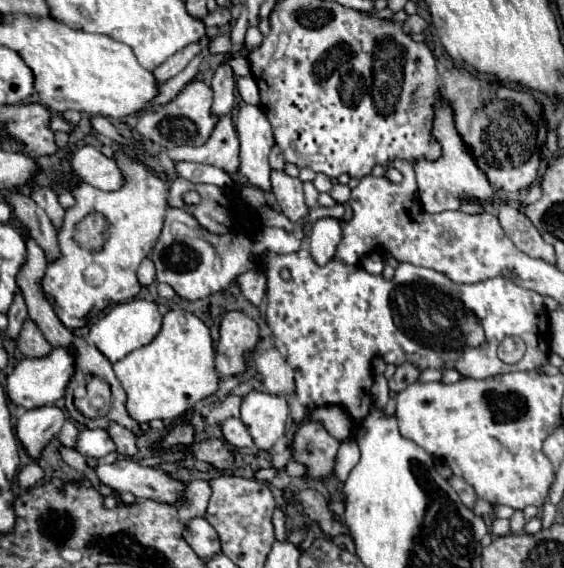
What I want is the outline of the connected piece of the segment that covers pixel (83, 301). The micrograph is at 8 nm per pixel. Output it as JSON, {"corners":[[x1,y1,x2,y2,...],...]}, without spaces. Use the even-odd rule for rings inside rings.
{"corners":[[115,152,115,162,123,174,125,184,119,190,103,192,91,188,89,184,73,186,75,206,65,210,63,226,57,230,59,258,47,264,43,276,43,292,51,296,57,318,69,330,83,328,95,312,101,312,105,306,125,302,135,298,141,292,137,280,137,268,143,258,149,256,151,246,161,234,161,226,167,212,167,186,157,178,151,168,143,162,127,156,125,152],[99,212,109,222,109,240,101,252,89,252,73,240,73,226,85,218,85,214],[95,266,95,268,93,268],[101,266,101,268,97,268]]}

